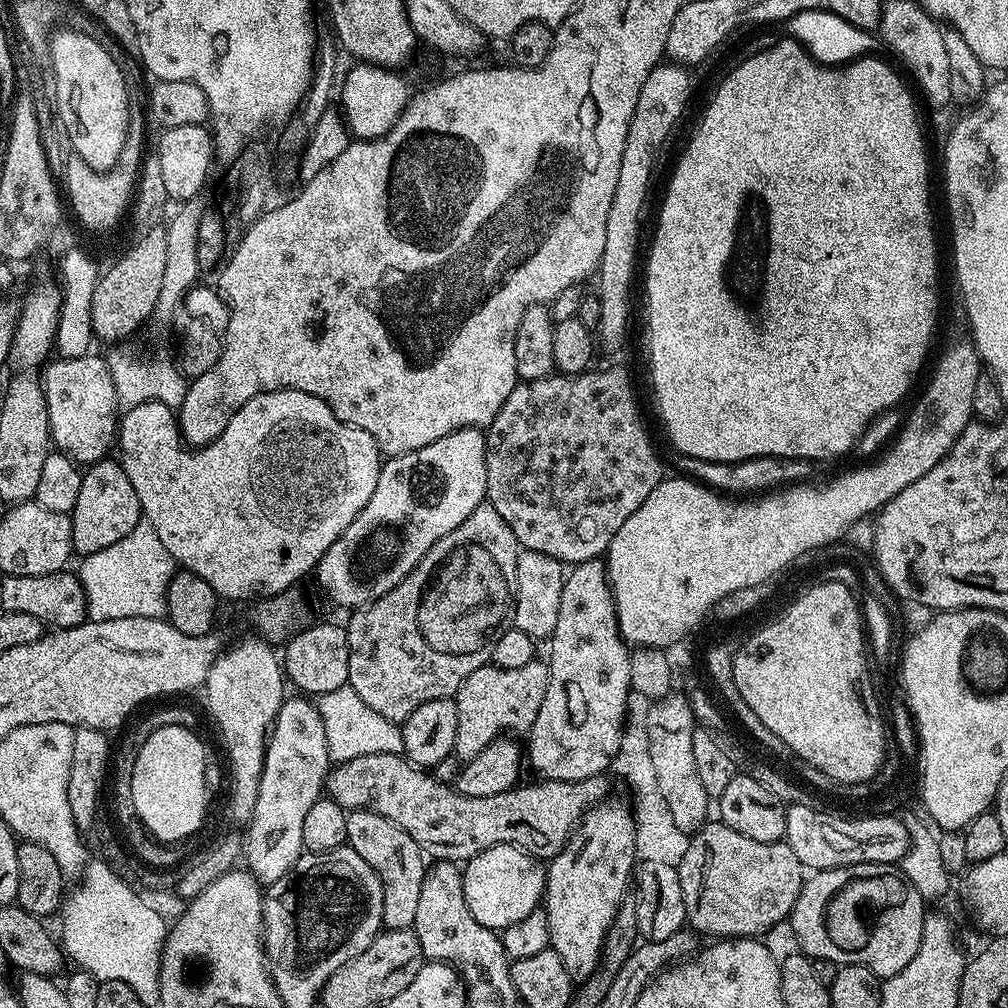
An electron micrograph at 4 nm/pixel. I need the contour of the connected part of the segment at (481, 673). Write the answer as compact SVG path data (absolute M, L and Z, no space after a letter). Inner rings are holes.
M540 658L514 670L497 668L491 662L474 670L474 674L470 674L470 678L458 686L454 697L458 710L458 734L454 734L457 761L467 762L478 758L490 742L501 739L505 734L527 733L534 718L538 718L547 681L548 665Z

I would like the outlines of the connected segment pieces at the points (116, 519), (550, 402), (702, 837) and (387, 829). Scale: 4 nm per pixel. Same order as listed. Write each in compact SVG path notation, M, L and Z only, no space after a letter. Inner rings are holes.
M105 458L97 464L87 465L82 478L82 490L78 490L78 502L74 502L72 518L72 551L83 558L98 550L106 550L106 546L114 546L114 542L122 542L134 526L142 522L142 513L138 494L134 494L134 486L130 486L130 478L126 478L126 470L119 459Z
M608 368L605 372L589 370L578 376L553 374L543 376L540 380L525 380L517 383L514 390L510 390L510 398L502 402L502 410L488 425L484 438L484 453L486 454L486 500L502 514L502 522L514 530L514 538L519 542L521 549L538 554L546 554L550 558L560 561L565 566L575 566L603 557L608 550L608 543L612 535L622 527L622 522L650 498L650 490L658 486L665 479L666 472L660 465L660 456L652 445L652 436L640 417L640 408L636 405L636 392L632 389L632 380L624 368Z
M719 822L705 823L704 827L689 839L688 849L686 850L685 857L682 858L678 871L680 874L680 881L682 882L682 902L684 903L684 914L687 923L691 925L697 933L703 934L703 932L705 932L706 935L712 936L708 938L763 937L763 932L770 931L775 924L780 924L783 920L785 923L785 921L791 917L792 907L806 879L806 869L804 865L798 862L794 850L790 850L790 846L784 840L779 840L778 842L754 842L754 838L746 838L746 834L738 834L738 830L730 830L730 826L726 826Z
M358 808L349 811L346 818L346 844L358 854L358 858L362 858L362 862L376 871L382 882L383 927L412 928L426 871L426 856L420 851L418 842L414 842L414 838L410 838L410 834L402 830L402 826L390 822L390 818L382 818L382 814Z

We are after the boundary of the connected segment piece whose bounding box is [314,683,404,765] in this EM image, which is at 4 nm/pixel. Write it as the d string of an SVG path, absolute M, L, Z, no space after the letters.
M348 683L338 686L338 690L330 690L315 697L314 703L322 718L322 726L326 726L328 759L333 765L350 762L352 758L362 758L364 754L399 756L403 753L401 725L390 718L382 718L378 710L370 710L370 706L366 706L366 702L358 698L358 694Z

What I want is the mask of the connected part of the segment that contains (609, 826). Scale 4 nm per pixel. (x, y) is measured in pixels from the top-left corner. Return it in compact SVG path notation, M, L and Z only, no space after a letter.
M601 803L584 813L568 845L551 857L546 864L544 878L544 899L542 907L546 922L550 922L550 946L562 958L566 974L574 982L587 982L592 979L600 966L600 953L604 950L604 940L608 937L610 926L630 892L630 881L638 864L636 853L636 822L633 809L628 804Z

